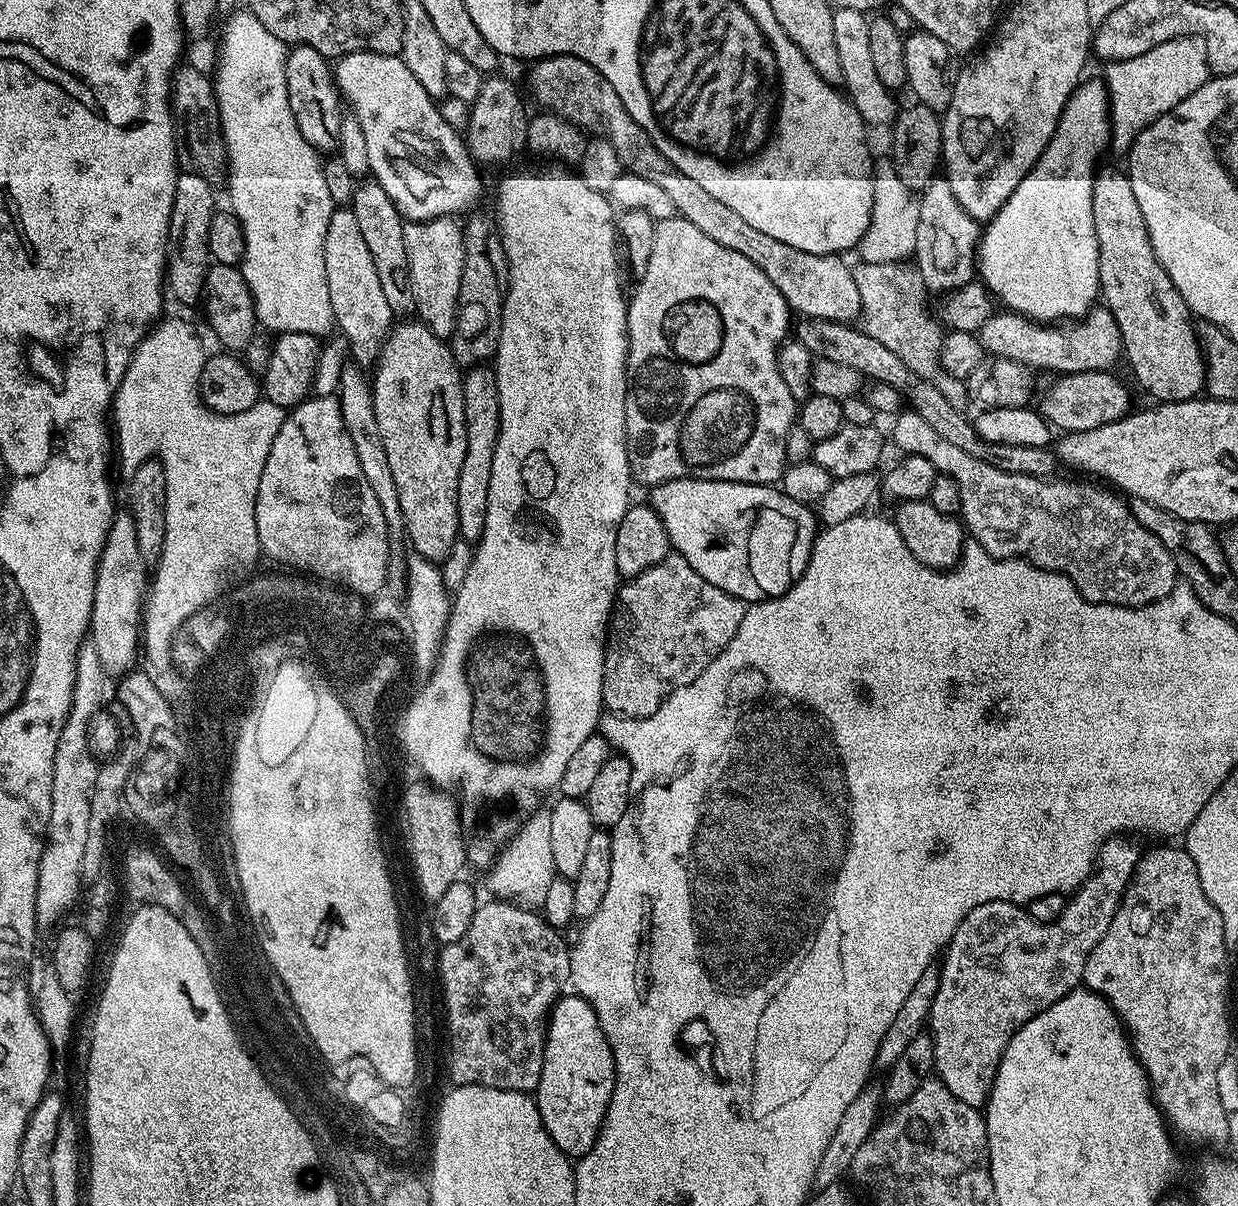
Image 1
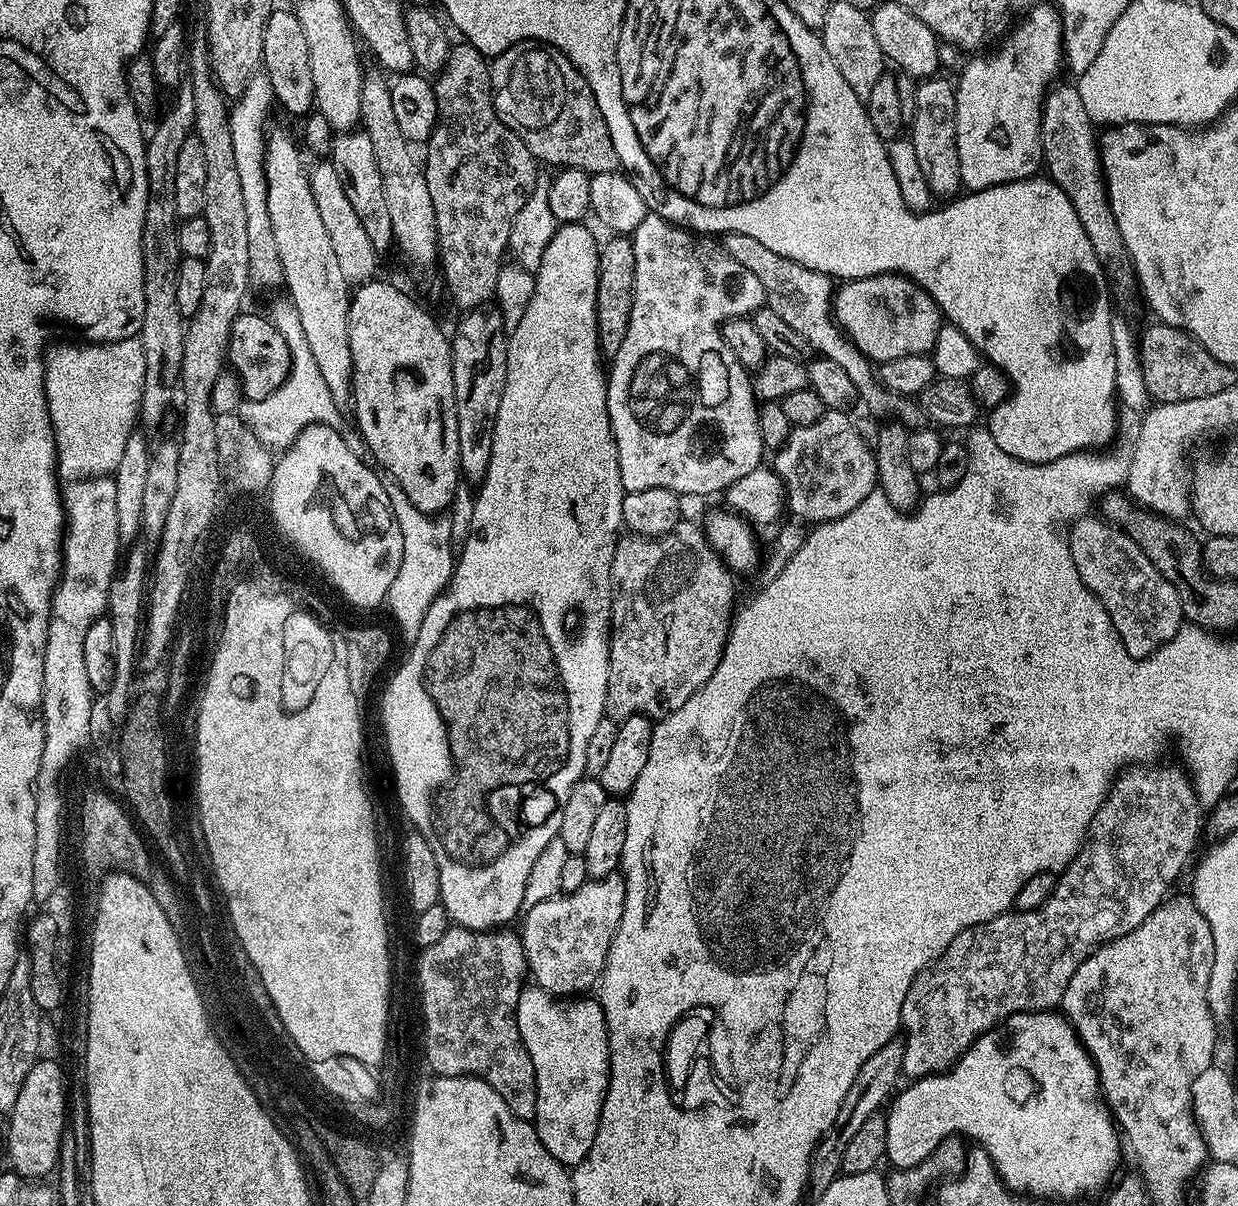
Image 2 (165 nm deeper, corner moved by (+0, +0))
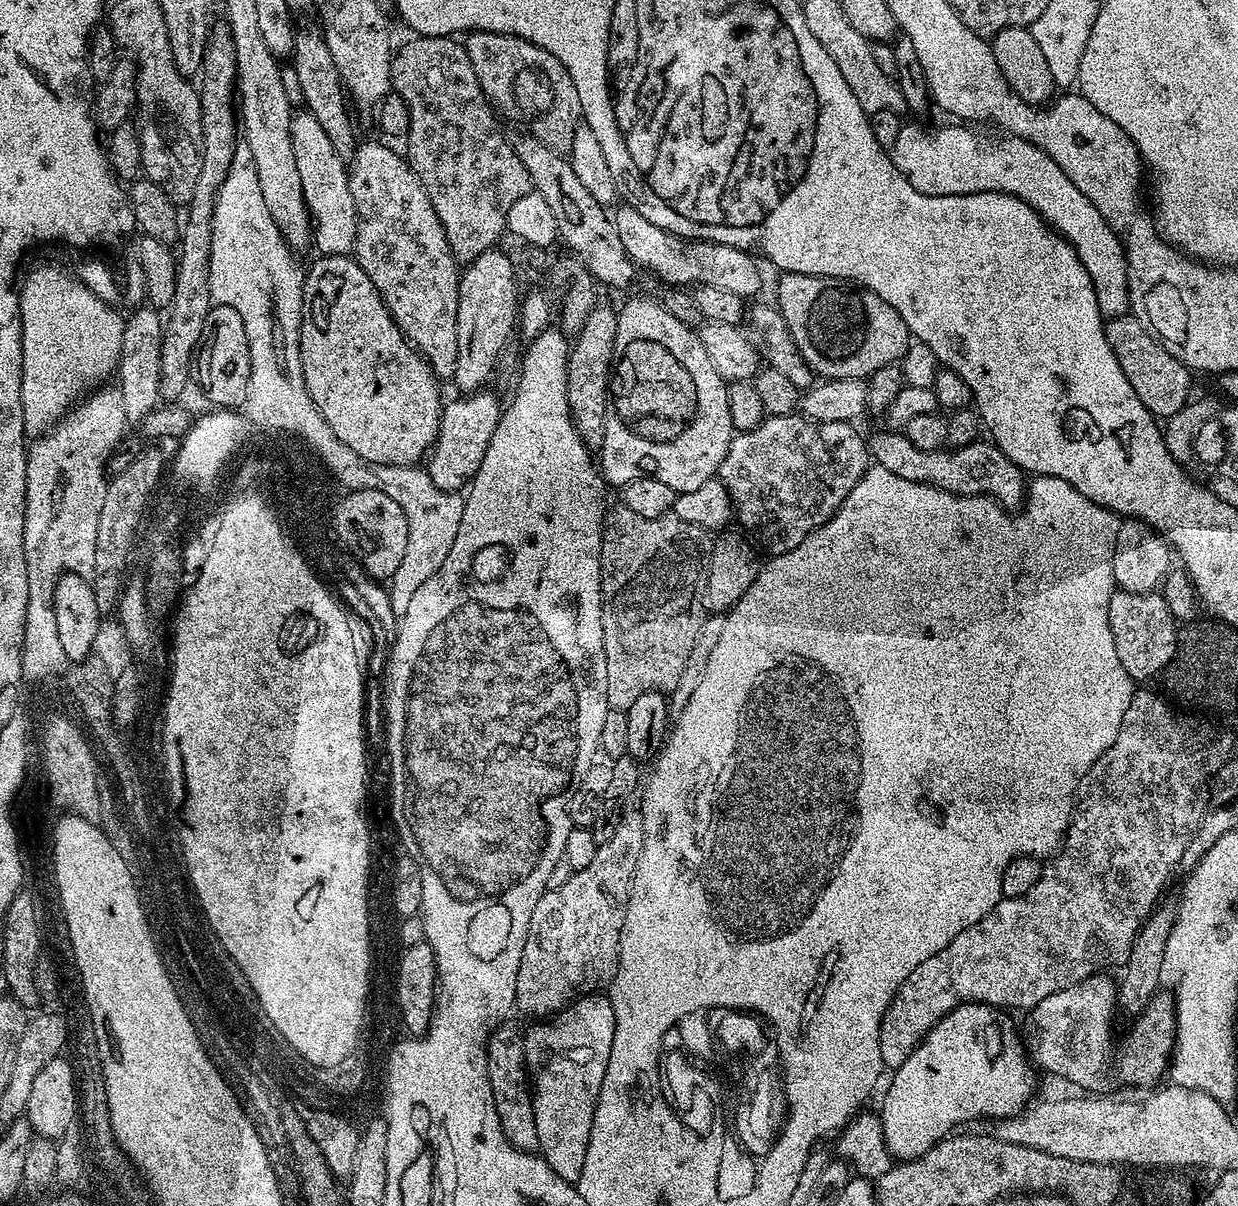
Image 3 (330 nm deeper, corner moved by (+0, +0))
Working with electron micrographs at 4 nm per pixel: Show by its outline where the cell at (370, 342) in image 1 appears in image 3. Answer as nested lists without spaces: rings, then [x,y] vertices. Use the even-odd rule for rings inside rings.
[[[300,110],[292,118],[295,165],[302,182],[302,194],[312,219],[314,248],[325,256],[346,256],[356,247],[356,211],[354,194],[350,194],[346,162],[334,150],[334,142],[322,130],[318,118]]]

